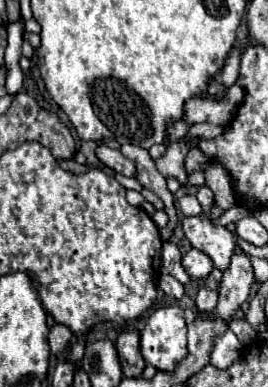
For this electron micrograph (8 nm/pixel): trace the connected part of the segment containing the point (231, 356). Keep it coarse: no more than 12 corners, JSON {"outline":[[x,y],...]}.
{"outline":[[225,331],[215,341],[211,365],[227,369],[241,355],[239,339]]}

